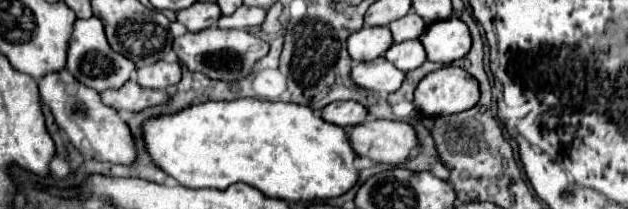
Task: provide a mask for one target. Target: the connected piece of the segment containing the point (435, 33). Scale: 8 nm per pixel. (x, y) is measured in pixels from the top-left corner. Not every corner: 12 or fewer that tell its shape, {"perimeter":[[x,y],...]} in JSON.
{"perimeter":[[458,17],[430,23],[418,41],[430,61],[462,59],[472,45]]}

